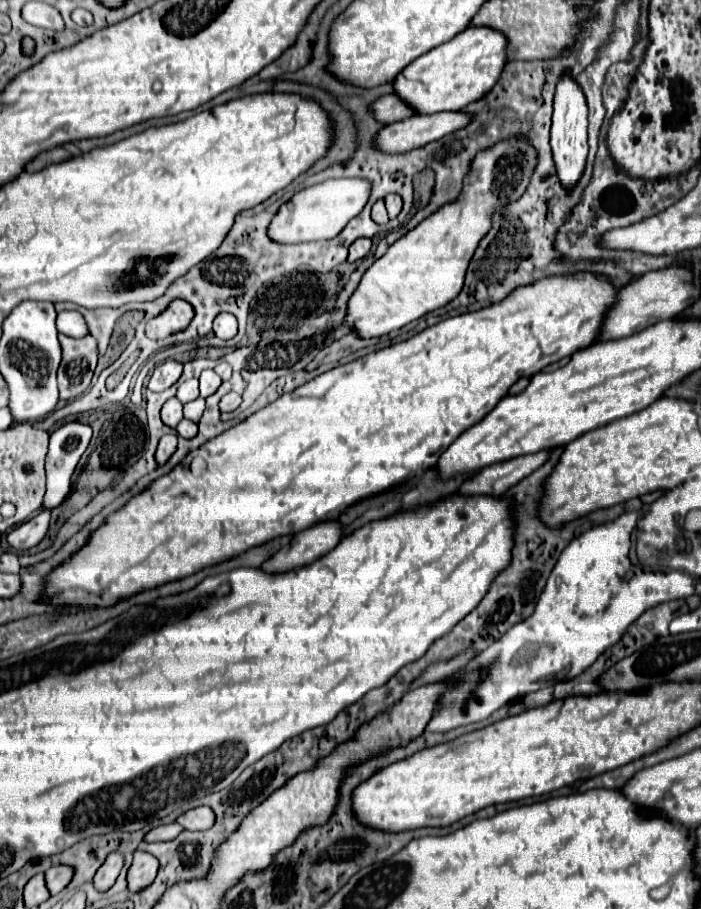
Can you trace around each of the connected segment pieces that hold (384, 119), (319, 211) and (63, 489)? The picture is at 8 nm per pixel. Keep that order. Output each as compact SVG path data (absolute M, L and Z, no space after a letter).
M382 95L382 97L378 97L378 99L370 105L370 111L372 111L374 119L376 119L378 123L384 123L384 125L396 123L396 121L400 121L400 119L406 119L406 117L414 115L414 113L410 111L410 107L408 107L406 103L402 103L402 101L400 101L398 97L394 97L394 95Z
M328 179L306 187L292 195L284 205L280 205L278 213L268 225L268 237L282 245L332 239L346 227L352 217L356 217L364 209L368 195L370 187L364 179Z
M72 421L50 435L50 451L46 455L46 495L44 509L58 507L70 493L72 473L86 451L92 437L92 427Z

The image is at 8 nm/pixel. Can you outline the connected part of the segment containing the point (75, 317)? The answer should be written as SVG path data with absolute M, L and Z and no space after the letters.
M62 311L62 313L58 313L56 327L58 327L60 333L64 333L68 337L86 337L88 335L86 321L78 311Z

